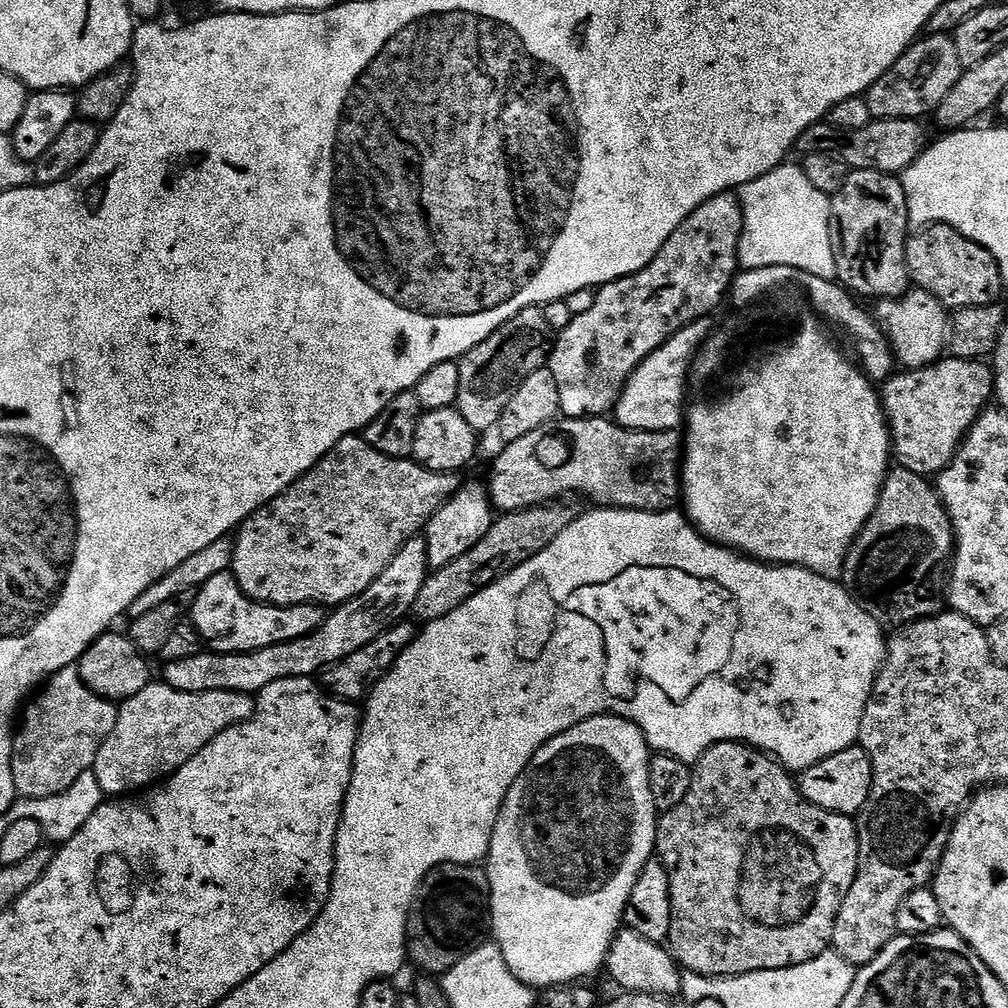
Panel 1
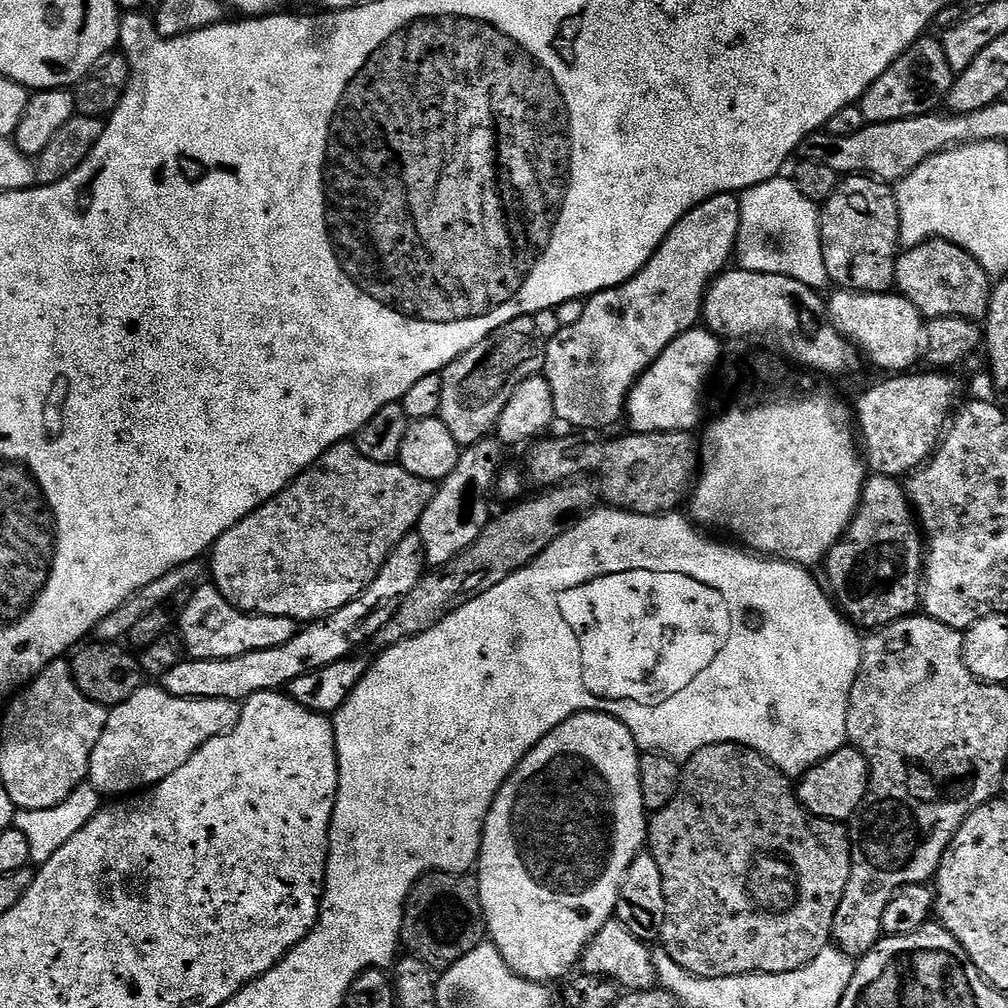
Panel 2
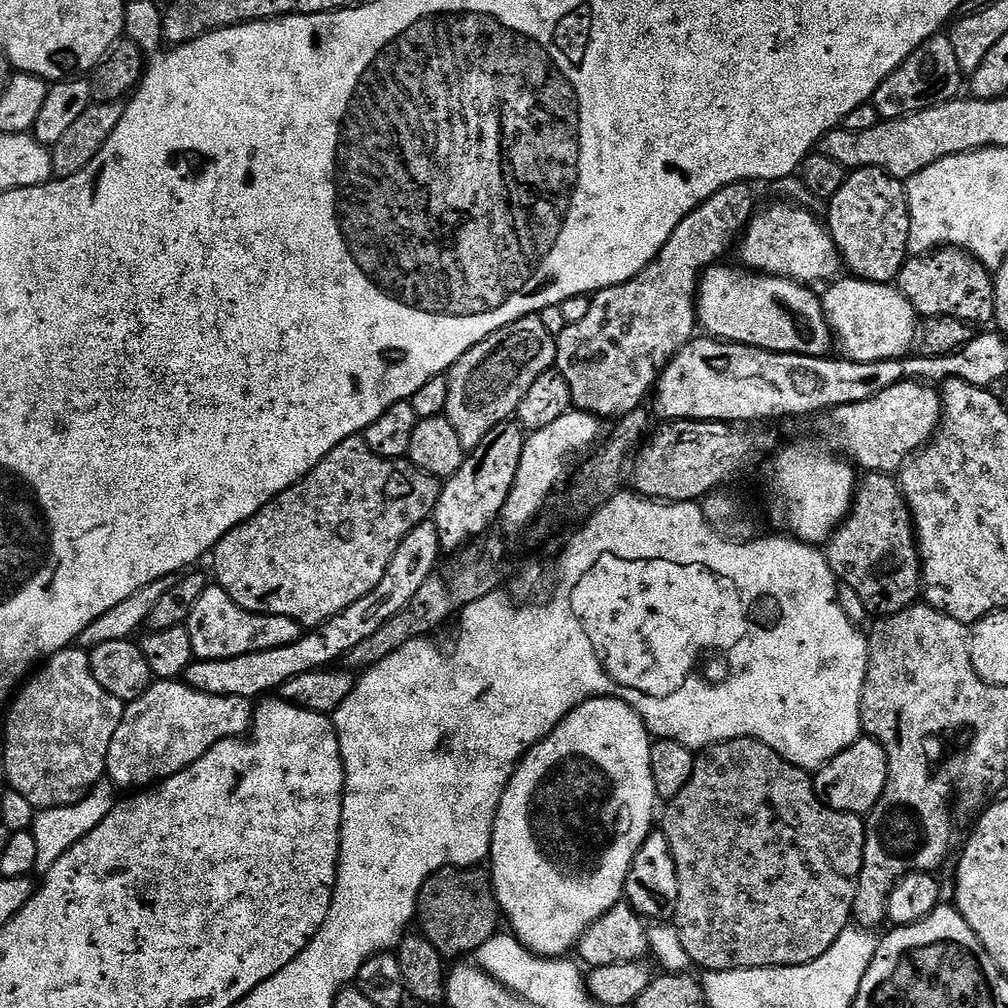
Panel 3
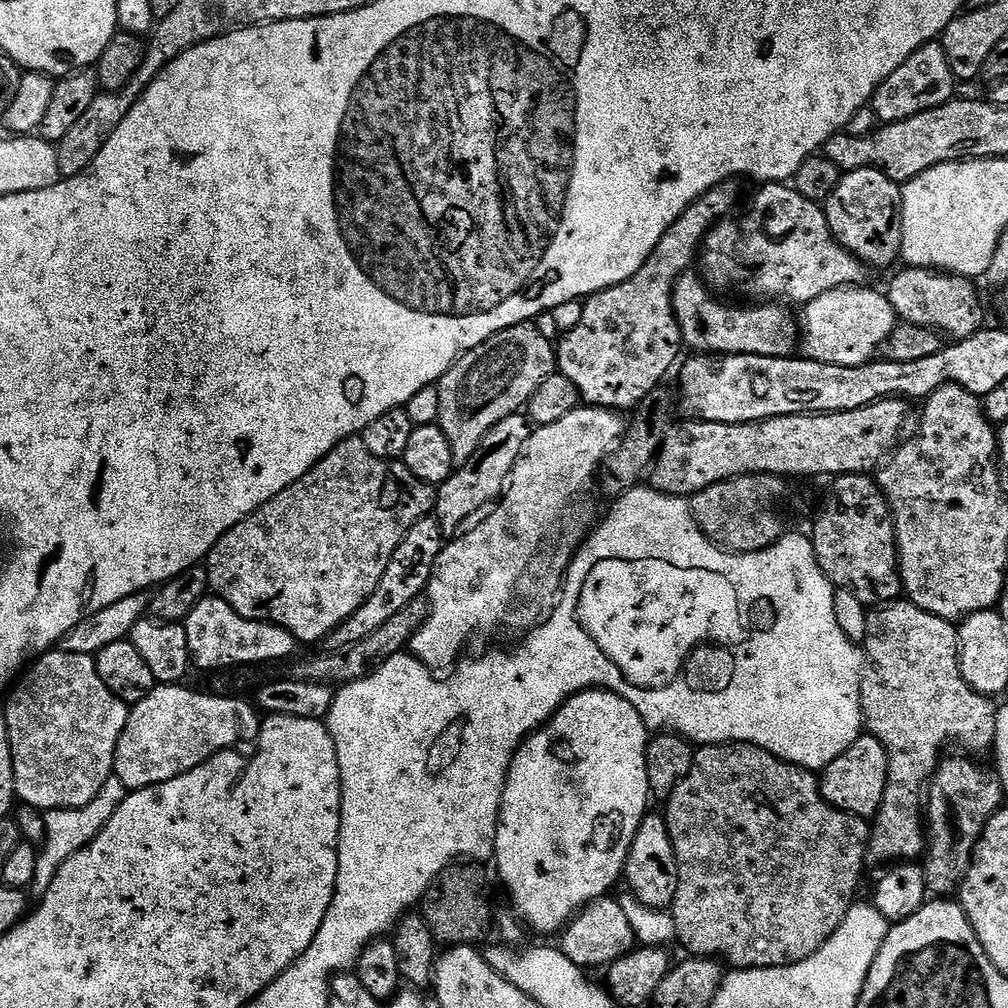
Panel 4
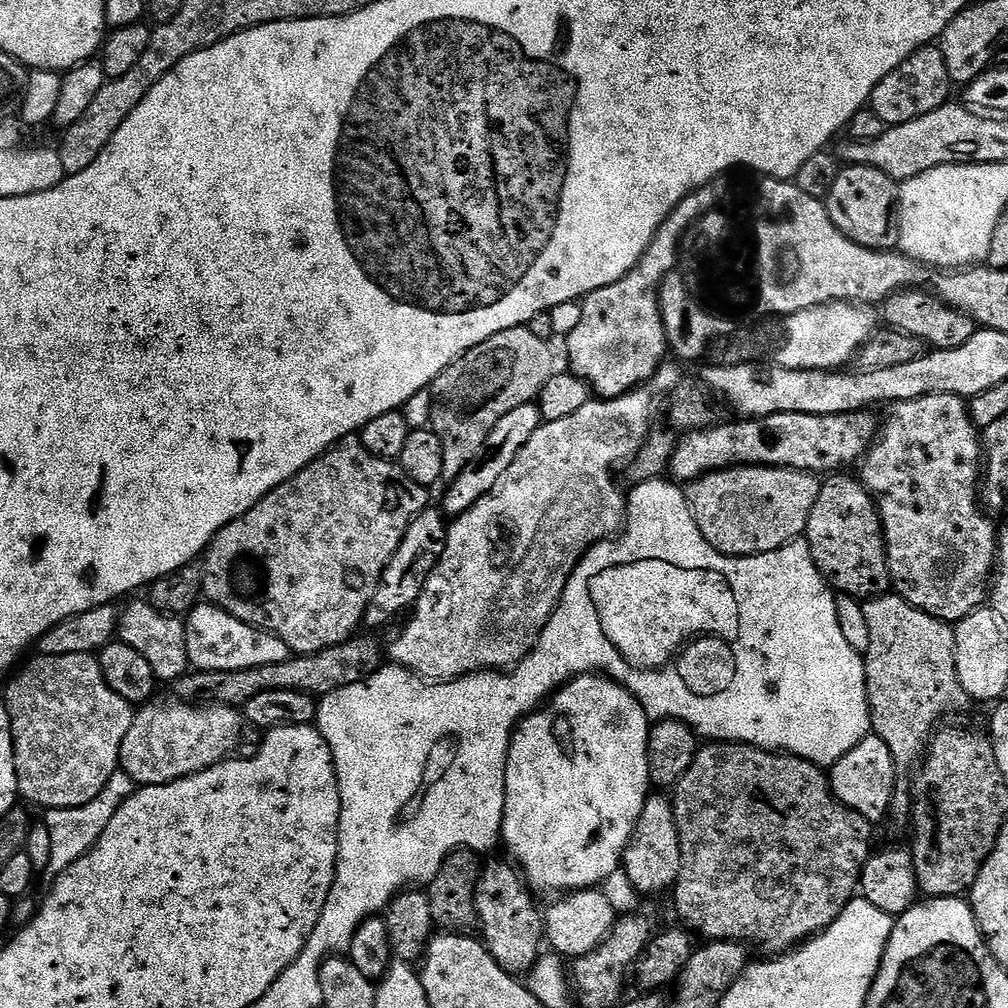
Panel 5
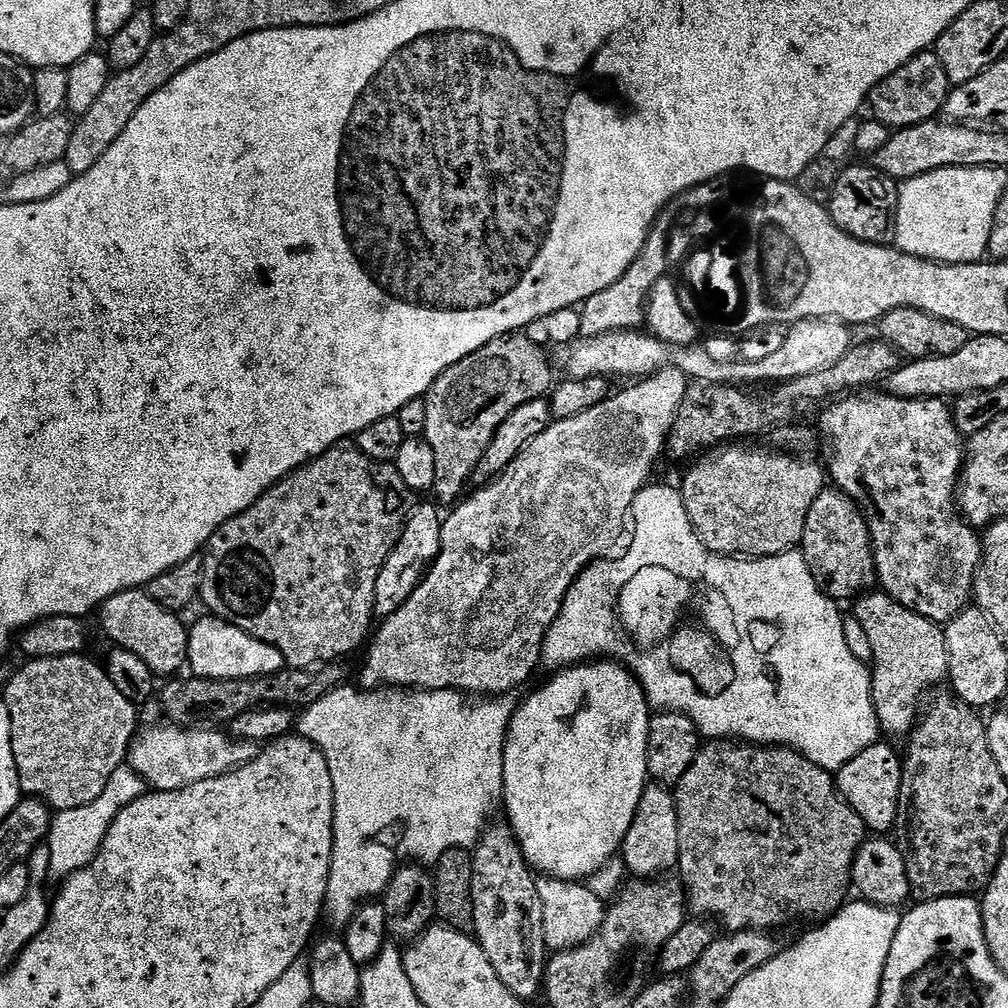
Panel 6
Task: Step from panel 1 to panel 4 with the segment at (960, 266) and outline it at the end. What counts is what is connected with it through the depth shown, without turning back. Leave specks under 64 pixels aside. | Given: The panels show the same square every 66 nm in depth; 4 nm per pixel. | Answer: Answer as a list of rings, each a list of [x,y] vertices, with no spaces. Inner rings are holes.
[[[905,267],[886,287],[890,306],[905,324],[917,324],[923,328],[934,328],[953,341],[965,340],[981,331],[984,324],[984,308],[971,279],[955,276],[935,268]]]

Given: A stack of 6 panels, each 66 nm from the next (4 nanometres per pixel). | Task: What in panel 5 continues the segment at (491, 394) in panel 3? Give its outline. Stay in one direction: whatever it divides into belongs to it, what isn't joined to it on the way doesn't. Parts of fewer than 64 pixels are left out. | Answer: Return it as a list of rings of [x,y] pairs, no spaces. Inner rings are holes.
[[[527,326],[502,330],[471,348],[430,385],[431,431],[442,442],[442,477],[450,482],[478,458],[490,430],[518,406],[533,403],[542,386],[554,375],[549,341],[532,334]]]

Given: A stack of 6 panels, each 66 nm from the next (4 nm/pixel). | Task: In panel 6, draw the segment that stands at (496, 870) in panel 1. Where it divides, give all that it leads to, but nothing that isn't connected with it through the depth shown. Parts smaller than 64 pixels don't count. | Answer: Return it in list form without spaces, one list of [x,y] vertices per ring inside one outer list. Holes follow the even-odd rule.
[[[600,658],[595,662],[581,662],[567,668],[559,669],[549,684],[532,692],[524,701],[515,705],[512,720],[508,724],[508,737],[504,743],[504,790],[502,805],[508,811],[507,823],[512,825],[512,833],[520,844],[520,849],[528,859],[528,864],[537,873],[553,880],[587,881],[598,866],[605,864],[611,856],[621,851],[626,834],[630,830],[630,822],[634,822],[634,814],[638,810],[638,802],[644,793],[645,784],[649,783],[648,759],[646,758],[646,742],[648,741],[648,722],[650,705],[648,695],[640,681],[632,675],[625,665],[611,659]]]

